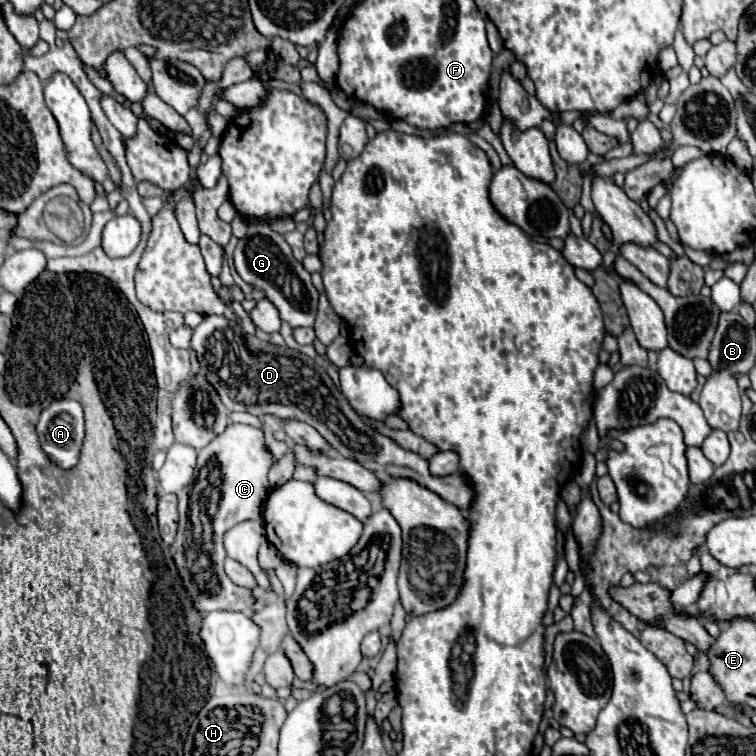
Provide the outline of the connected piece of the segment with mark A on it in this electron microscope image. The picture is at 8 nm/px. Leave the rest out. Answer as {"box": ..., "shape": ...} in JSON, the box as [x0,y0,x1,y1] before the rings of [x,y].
{"box":[36,400,84,470],"shape":[[[76,400],[54,402],[54,412],[44,410],[36,424],[42,452],[62,470],[78,464],[84,440],[84,412]]]}

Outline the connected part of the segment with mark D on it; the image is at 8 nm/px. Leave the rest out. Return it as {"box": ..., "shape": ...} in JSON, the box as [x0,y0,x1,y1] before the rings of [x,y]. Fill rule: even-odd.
{"box":[190,316,472,512],"shape":[[[206,316],[194,330],[190,348],[196,352],[204,376],[208,376],[208,382],[216,388],[228,410],[250,412],[258,418],[270,414],[276,420],[304,420],[314,426],[344,458],[356,460],[364,468],[396,480],[416,480],[418,484],[424,484],[424,488],[432,488],[432,492],[436,492],[442,500],[448,500],[448,504],[456,504],[456,508],[468,512],[468,504],[472,504],[472,488],[468,488],[470,480],[464,472],[444,476],[444,480],[440,480],[440,476],[432,476],[428,472],[426,458],[398,446],[390,436],[384,436],[368,426],[348,400],[344,400],[344,394],[334,386],[326,370],[306,354],[260,340],[254,334],[244,332],[238,322],[222,316]]]}

